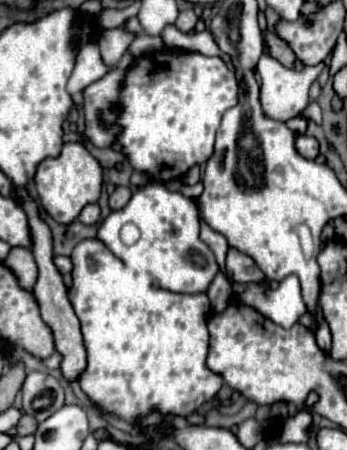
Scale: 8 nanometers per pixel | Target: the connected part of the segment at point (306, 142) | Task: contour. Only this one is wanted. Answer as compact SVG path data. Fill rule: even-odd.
M297 134L295 148L303 158L309 158L309 160L315 160L319 156L319 142L311 136L305 136L305 134Z

